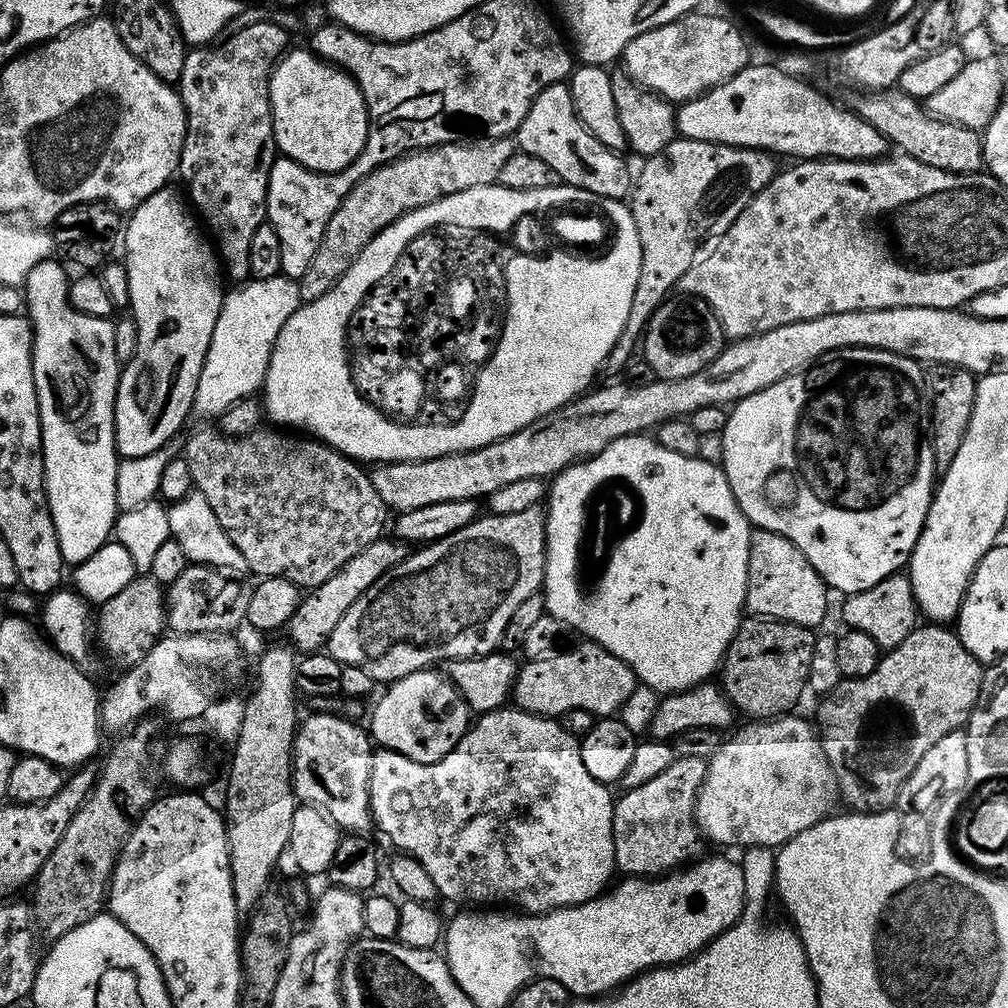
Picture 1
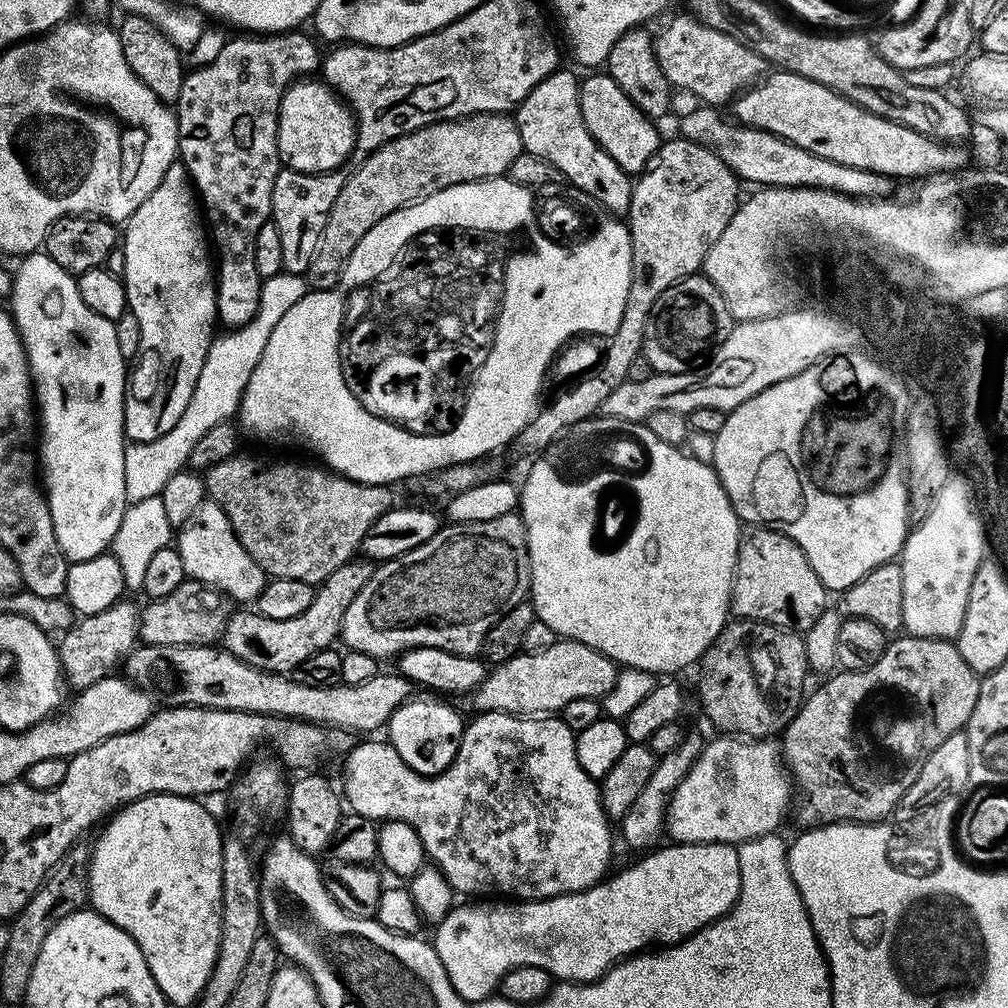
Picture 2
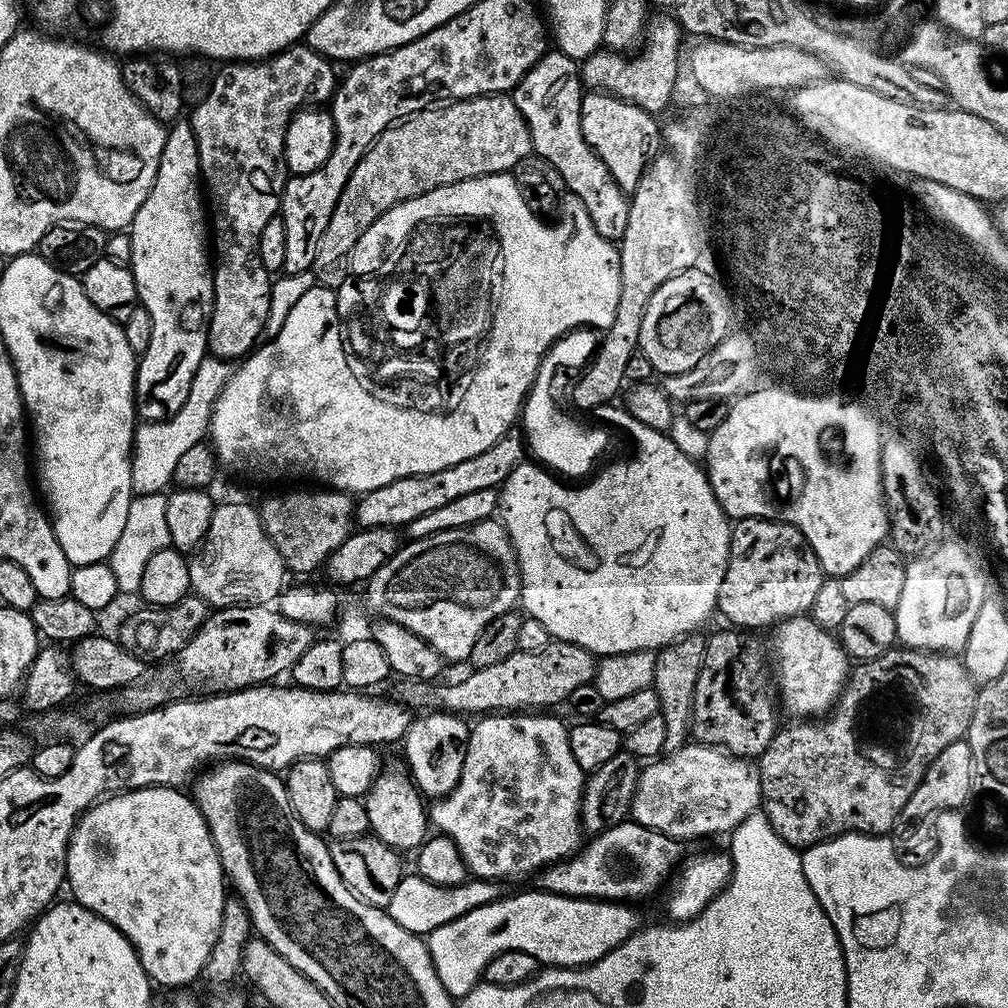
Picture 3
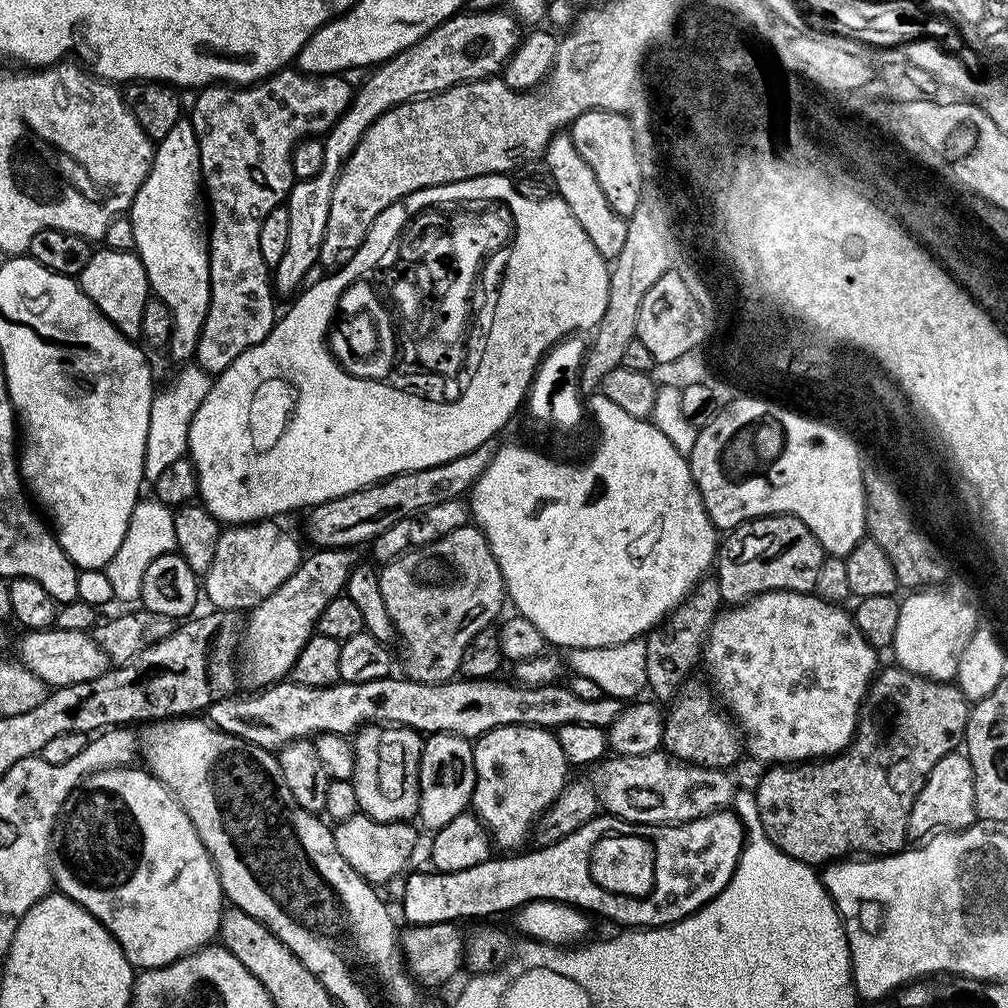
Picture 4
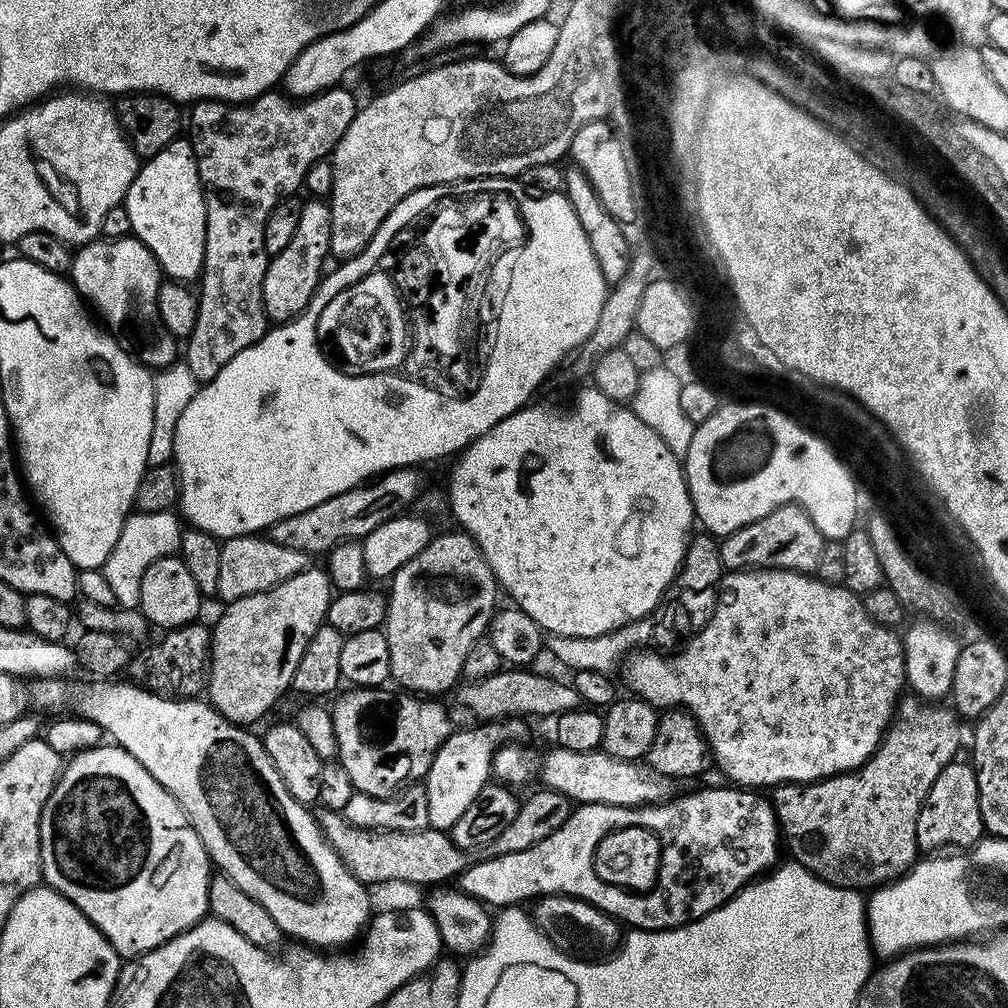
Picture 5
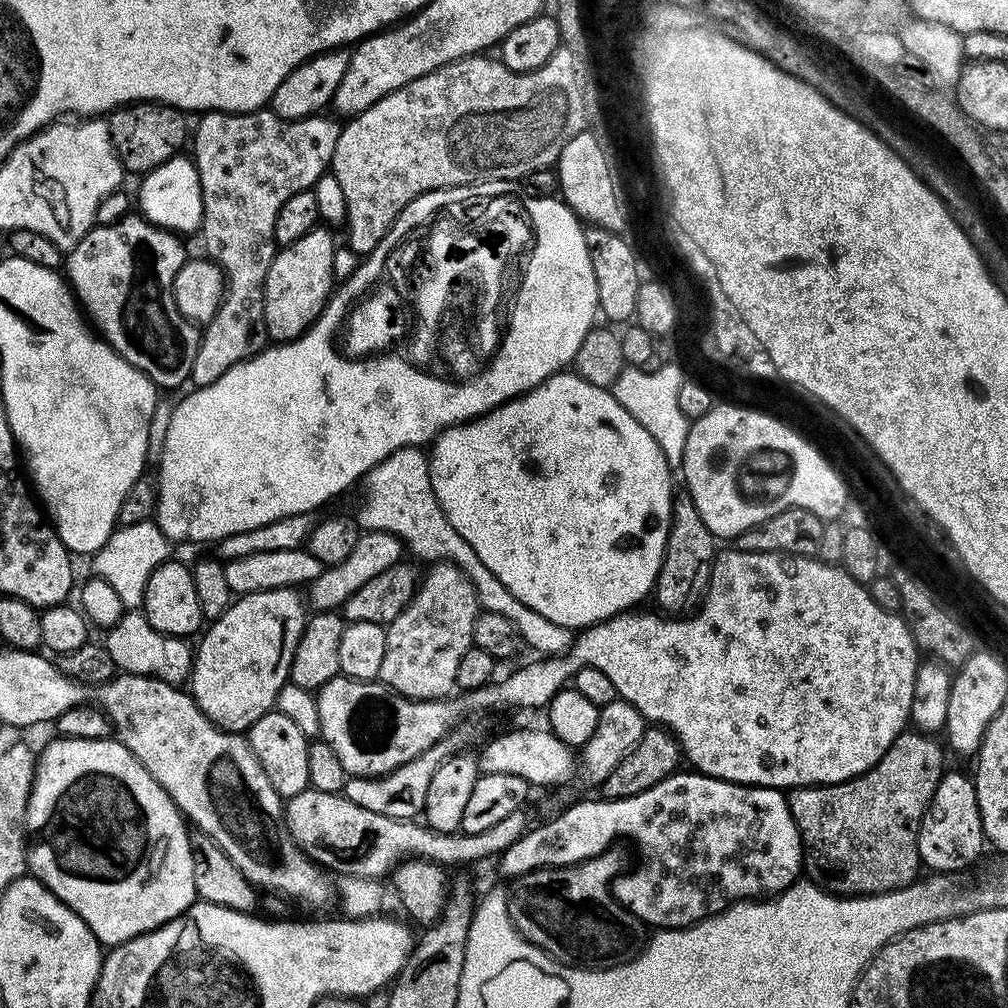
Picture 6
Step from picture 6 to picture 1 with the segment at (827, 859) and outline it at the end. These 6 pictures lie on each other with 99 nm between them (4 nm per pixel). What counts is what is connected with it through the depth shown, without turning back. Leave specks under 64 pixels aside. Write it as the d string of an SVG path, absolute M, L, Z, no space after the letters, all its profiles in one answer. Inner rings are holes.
M940 622L921 623L897 648L887 649L870 674L853 680L841 679L840 684L821 699L824 701L814 715L820 744L836 776L839 799L858 812L891 809L922 754L927 754L934 742L946 738L946 734L959 732L967 725L983 680L984 668L980 661L962 646L951 627Z

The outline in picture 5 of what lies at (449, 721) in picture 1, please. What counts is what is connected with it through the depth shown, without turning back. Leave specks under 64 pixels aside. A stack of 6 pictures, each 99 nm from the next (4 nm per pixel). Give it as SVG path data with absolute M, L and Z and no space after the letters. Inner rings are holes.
M509 718L499 722L484 722L465 732L453 731L451 736L434 754L434 762L428 767L423 781L428 803L428 822L440 830L450 830L466 814L470 802L489 783L492 776L492 758L497 748L509 743L523 741L528 732L529 721L524 718Z

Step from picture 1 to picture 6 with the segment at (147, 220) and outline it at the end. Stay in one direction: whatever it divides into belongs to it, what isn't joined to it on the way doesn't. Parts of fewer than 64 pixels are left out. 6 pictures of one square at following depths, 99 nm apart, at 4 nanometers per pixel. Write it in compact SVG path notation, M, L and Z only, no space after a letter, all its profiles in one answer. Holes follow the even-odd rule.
M187 155L171 156L162 166L143 173L140 184L140 200L138 196L139 215L150 221L156 228L165 228L168 232L185 234L195 233L204 223L204 203L202 202L202 186L198 178L195 159Z

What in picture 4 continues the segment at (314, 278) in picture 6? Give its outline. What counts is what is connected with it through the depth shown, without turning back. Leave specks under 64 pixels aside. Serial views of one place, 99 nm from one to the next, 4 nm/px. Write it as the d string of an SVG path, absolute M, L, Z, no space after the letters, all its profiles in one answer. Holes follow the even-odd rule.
M461 11L442 21L433 32L425 34L423 40L402 50L397 56L391 56L384 63L375 65L367 73L368 81L355 89L352 105L346 114L342 114L342 118L338 118L336 125L323 137L322 170L305 180L296 180L288 192L286 207L290 214L290 235L286 238L286 254L282 254L282 262L274 266L274 288L281 297L299 293L304 288L306 270L320 263L322 234L326 234L326 218L330 218L330 198L334 194L336 179L344 161L358 146L364 131L383 112L407 100L445 92L455 84L495 77L505 62L516 53L522 31L517 17L511 11L468 11Z

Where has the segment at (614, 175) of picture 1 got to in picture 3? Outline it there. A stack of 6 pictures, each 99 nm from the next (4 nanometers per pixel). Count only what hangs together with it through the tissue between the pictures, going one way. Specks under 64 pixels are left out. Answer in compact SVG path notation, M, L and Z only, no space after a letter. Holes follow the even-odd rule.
M549 50L542 58L538 58L538 62L534 62L534 66L528 68L528 72L510 95L530 130L533 153L550 162L554 170L558 170L565 189L573 192L586 206L586 214L590 214L594 230L598 230L602 238L620 241L626 230L630 200L613 182L606 166L600 161L598 154L594 154L586 138L582 138L579 109L582 76L578 71L578 61L567 56L565 52ZM567 96L568 104L572 108L556 108Z

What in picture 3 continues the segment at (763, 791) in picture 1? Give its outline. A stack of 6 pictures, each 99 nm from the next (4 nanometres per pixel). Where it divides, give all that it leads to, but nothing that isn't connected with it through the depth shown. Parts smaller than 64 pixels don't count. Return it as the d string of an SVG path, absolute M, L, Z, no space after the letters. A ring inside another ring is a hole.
M689 742L678 751L653 759L641 767L632 799L631 819L681 842L696 840L699 836L716 836L719 832L731 833L751 812L761 807L760 774L753 765L751 768L748 764L751 763L747 759L731 756L719 746Z

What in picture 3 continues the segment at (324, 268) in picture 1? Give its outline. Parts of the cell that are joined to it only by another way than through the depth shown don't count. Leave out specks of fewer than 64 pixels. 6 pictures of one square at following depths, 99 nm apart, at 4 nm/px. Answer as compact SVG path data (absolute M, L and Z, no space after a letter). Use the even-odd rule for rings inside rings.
M493 94L472 96L468 100L454 100L443 106L423 108L387 128L366 150L366 154L354 166L330 222L326 222L322 238L318 238L318 250L314 250L314 265L317 269L332 268L343 261L354 250L354 242L362 238L364 231L386 210L395 204L418 198L444 184L457 184L459 180L472 180L476 176L494 176L511 173L522 158L533 155L530 130L514 106L511 95Z

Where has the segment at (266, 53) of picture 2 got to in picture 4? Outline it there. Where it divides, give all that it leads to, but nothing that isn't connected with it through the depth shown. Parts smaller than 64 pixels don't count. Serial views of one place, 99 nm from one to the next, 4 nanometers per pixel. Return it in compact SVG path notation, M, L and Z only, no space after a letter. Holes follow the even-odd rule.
M285 66L279 72L267 76L265 80L257 80L256 83L247 86L205 86L195 93L196 101L192 104L190 119L194 126L194 134L198 138L198 150L200 151L200 175L202 177L202 188L206 193L206 204L210 209L210 231L208 234L208 265L210 266L210 306L206 310L206 322L200 331L200 337L196 343L196 355L194 362L202 371L208 373L209 377L215 378L225 372L250 346L258 346L270 334L272 327L276 325L278 311L276 312L276 300L274 295L274 280L270 275L270 265L262 258L262 250L258 250L258 230L262 226L262 218L270 214L270 210L281 207L287 201L288 192L292 189L294 177L292 175L292 151L301 140L323 137L346 114L346 110L352 105L354 95L354 84L344 80L343 75L333 74L331 76L310 76L301 72L295 66Z

